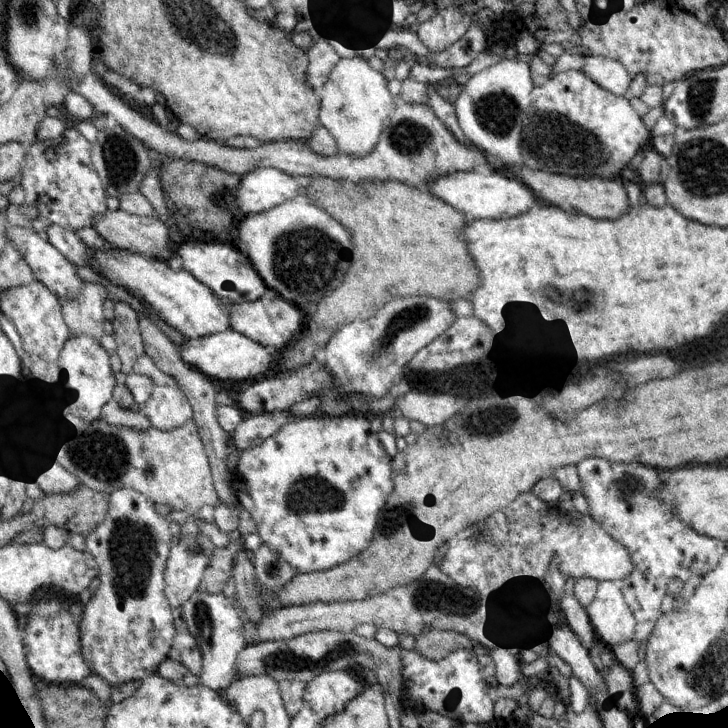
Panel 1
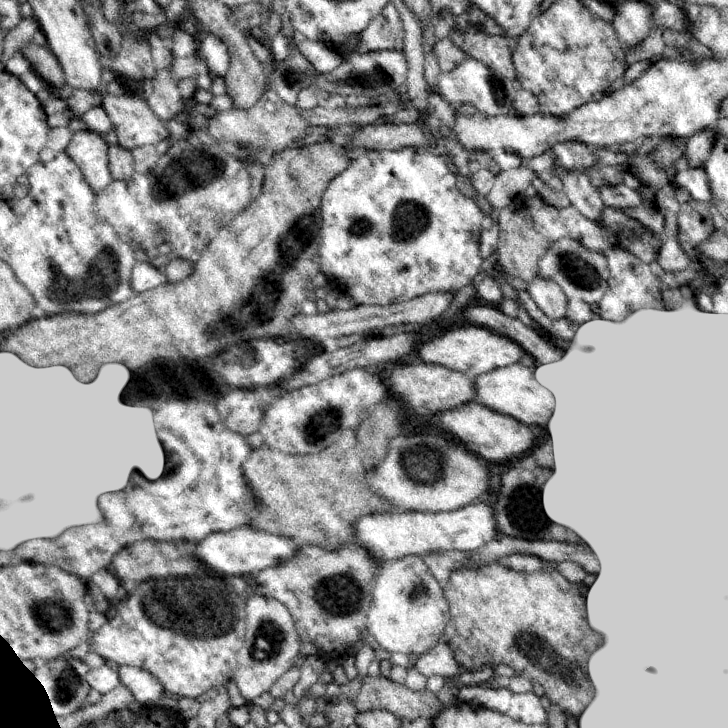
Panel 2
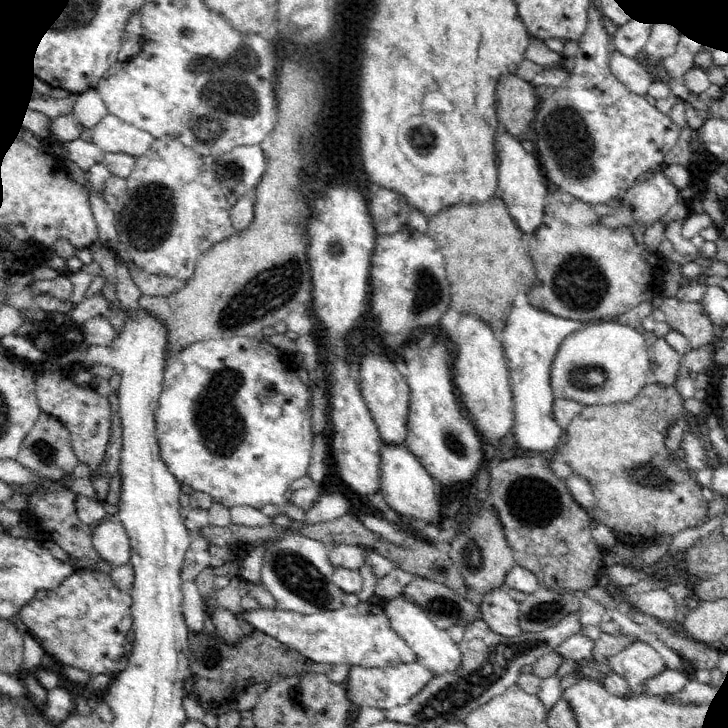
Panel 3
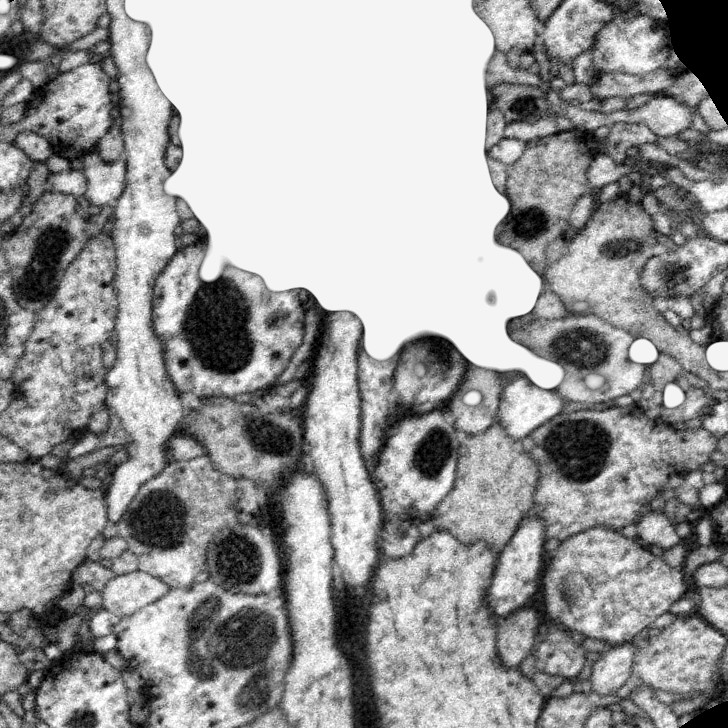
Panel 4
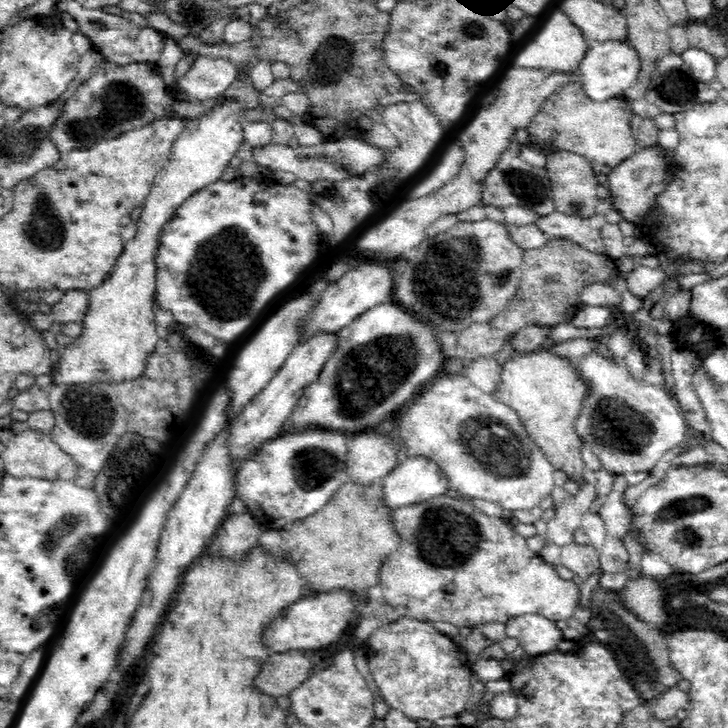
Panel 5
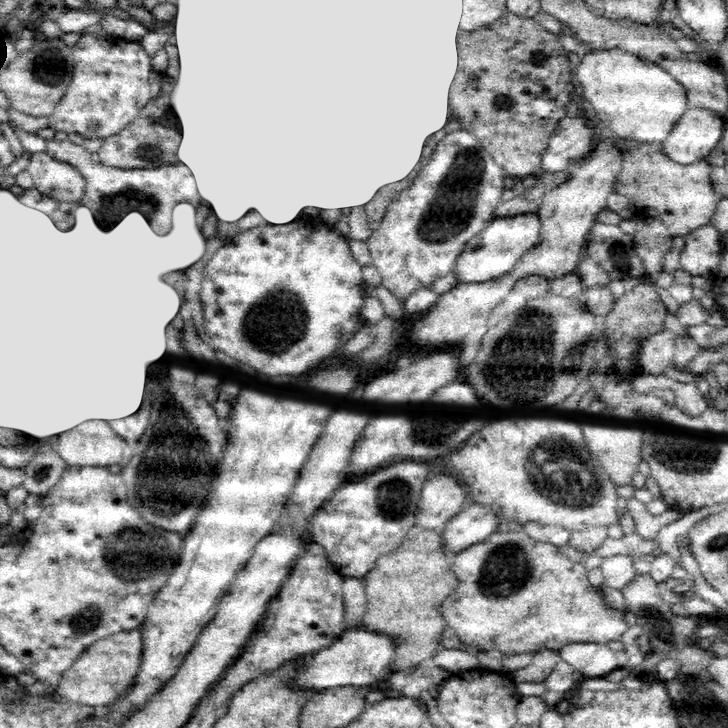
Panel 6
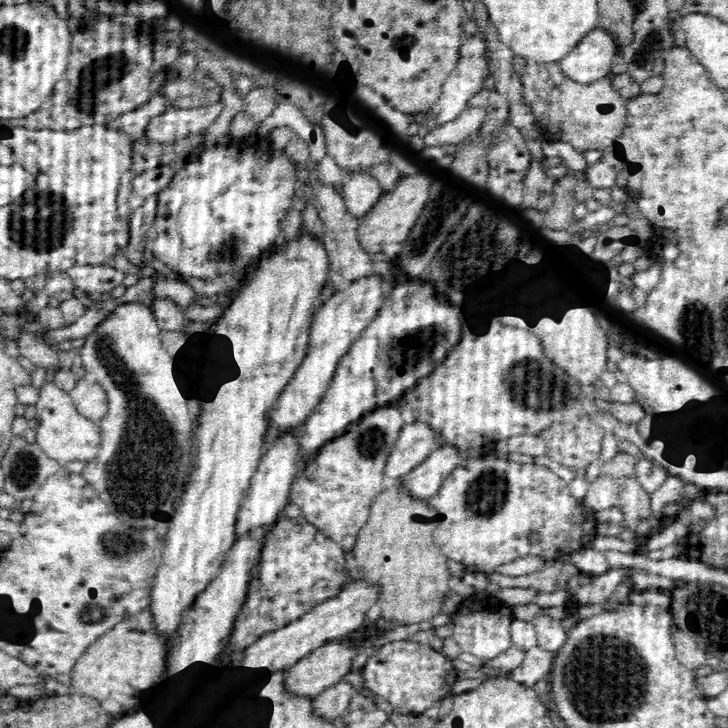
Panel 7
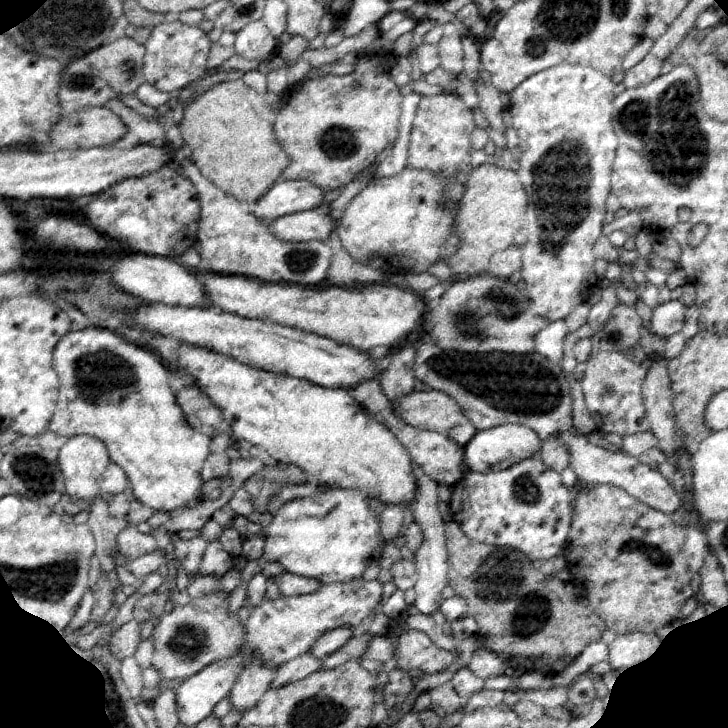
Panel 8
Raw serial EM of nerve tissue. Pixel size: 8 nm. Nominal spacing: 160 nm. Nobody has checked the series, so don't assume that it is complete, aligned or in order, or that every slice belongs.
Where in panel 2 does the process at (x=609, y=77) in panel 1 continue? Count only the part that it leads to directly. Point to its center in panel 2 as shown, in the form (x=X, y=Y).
(x=144, y=688)

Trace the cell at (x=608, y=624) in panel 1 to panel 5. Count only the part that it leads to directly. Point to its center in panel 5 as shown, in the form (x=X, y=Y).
(x=34, y=455)

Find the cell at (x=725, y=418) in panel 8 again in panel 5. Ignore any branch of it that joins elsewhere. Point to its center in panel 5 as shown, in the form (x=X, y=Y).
(x=609, y=68)

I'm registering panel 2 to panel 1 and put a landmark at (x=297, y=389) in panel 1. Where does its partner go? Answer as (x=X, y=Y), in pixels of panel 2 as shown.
(x=427, y=331)

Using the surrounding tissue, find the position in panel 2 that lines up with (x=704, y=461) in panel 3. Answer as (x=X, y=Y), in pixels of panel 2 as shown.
(x=516, y=685)

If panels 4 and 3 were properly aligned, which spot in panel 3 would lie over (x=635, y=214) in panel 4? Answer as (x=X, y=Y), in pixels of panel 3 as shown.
(x=639, y=505)

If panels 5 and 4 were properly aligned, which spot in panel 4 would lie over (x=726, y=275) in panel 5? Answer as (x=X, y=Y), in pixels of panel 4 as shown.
(x=676, y=89)

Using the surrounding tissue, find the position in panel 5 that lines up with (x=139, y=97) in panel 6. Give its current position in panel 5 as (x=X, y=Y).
(x=71, y=76)

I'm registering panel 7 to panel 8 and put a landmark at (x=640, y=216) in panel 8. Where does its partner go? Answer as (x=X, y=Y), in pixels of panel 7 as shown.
(x=636, y=278)

